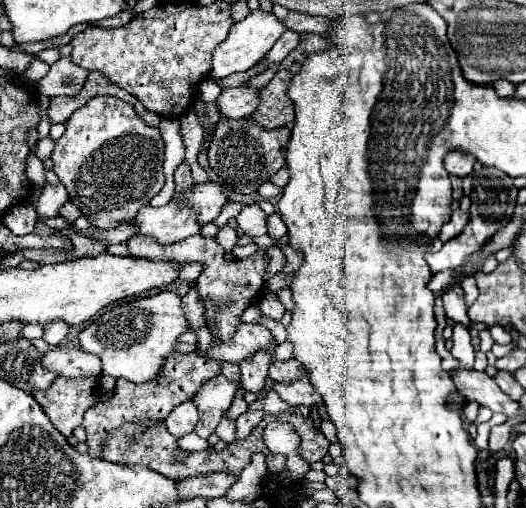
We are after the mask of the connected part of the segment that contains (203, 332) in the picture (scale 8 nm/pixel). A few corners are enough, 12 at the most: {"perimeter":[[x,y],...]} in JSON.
{"perimeter":[[208,327],[193,328],[189,331],[197,335],[200,355],[204,356],[210,349],[213,337]]}

